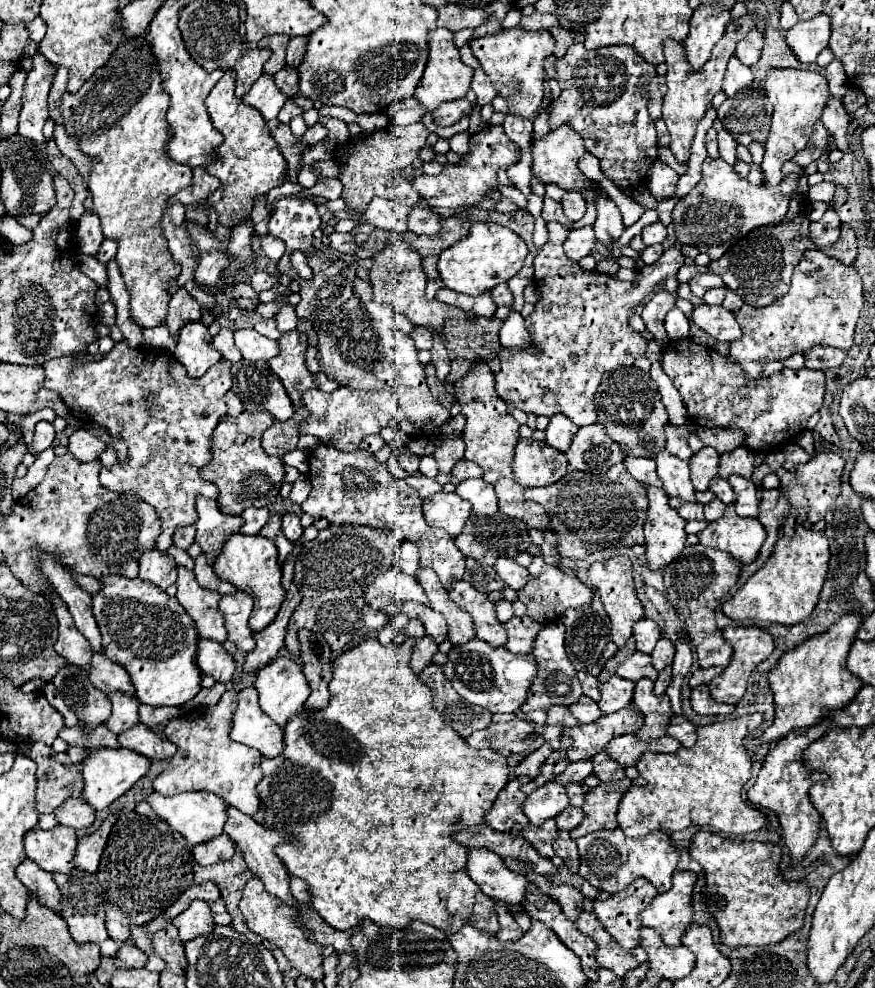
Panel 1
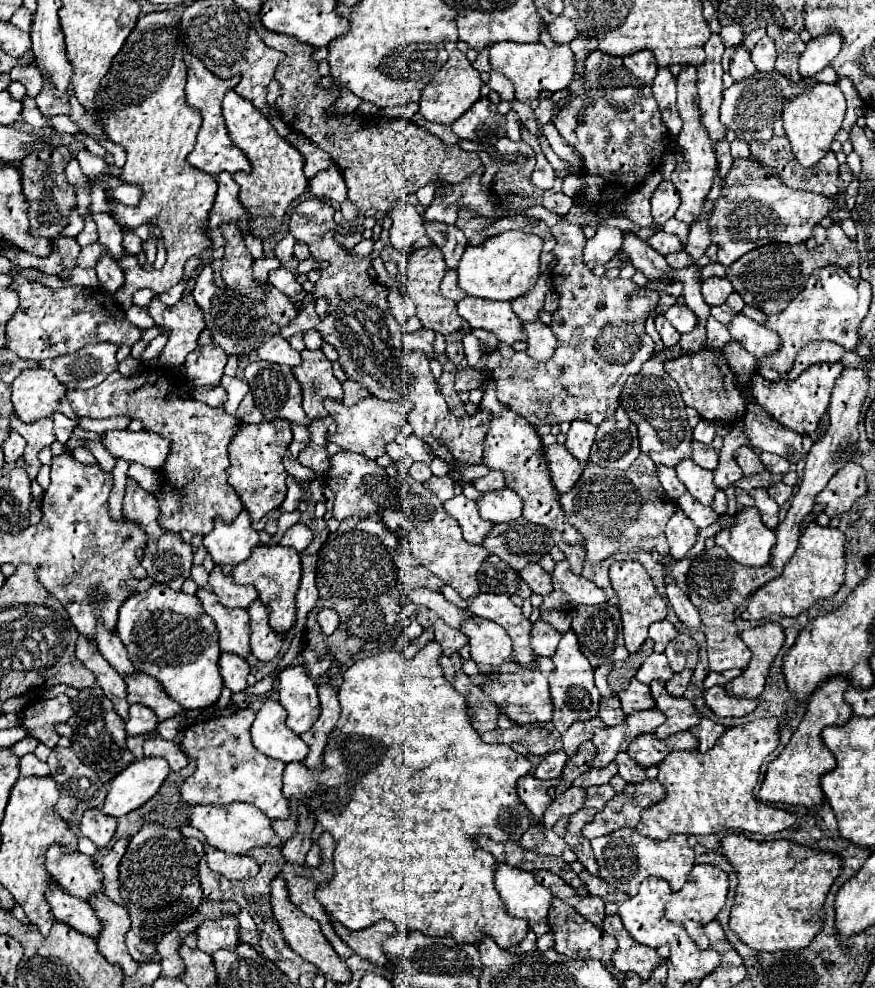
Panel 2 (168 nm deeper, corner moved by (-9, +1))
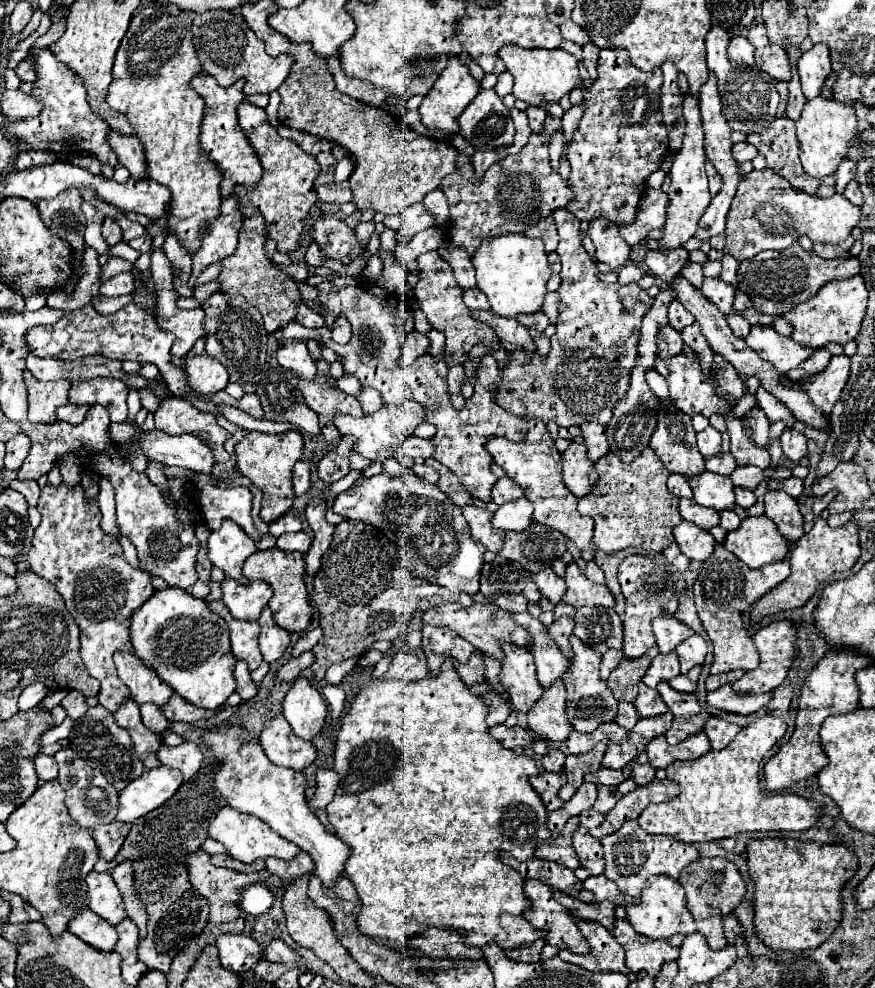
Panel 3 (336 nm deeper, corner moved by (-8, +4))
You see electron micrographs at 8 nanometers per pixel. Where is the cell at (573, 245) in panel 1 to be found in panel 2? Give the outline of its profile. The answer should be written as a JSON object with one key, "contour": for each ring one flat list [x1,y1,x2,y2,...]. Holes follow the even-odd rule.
{"contour":[[598,227,596,235,586,241,584,263,594,269,596,265,606,265,610,259,620,253,622,247,622,229,618,227]]}

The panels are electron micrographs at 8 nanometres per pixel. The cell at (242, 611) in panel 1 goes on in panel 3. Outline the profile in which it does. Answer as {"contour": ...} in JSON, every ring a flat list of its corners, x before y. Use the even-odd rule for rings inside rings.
{"contour":[[263,608,263,612,261,612,257,622,261,626,259,650,263,654,263,660,271,664,271,662,275,662,275,660,279,660,283,656,283,652,287,650,287,646,291,642,291,636,283,628,277,628,269,608]]}

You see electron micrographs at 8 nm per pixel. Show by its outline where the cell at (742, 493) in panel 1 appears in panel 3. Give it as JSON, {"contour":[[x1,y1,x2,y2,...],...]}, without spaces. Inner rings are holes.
{"contour":[[775,490,765,492,765,516,777,524,777,530,791,542,797,542,803,536,803,516,799,504,789,494]]}

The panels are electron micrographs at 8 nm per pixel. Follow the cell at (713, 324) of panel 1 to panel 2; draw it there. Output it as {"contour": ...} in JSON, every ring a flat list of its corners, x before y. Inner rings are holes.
{"contour":[[738,313,730,321,728,331,732,333,732,339,740,341,744,345,744,349,748,353,752,353,754,357,766,357,766,355,778,351,778,343,782,343,778,333,774,333,772,329,766,329,764,325,748,319,742,313]]}

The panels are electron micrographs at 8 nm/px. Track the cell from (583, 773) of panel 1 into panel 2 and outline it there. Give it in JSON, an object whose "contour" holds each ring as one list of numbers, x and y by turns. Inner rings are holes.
{"contour":[[610,763,604,769,590,769,588,773,584,773,582,777,578,777,578,781,574,781,576,787,592,787,592,785,604,785,610,783,610,779,618,773,618,765]]}

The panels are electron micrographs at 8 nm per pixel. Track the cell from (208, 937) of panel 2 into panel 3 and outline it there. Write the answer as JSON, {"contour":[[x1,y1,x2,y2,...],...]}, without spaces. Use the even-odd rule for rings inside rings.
{"contour":[[221,934,215,940,221,966,231,972,247,972,259,962,261,946,245,934]]}

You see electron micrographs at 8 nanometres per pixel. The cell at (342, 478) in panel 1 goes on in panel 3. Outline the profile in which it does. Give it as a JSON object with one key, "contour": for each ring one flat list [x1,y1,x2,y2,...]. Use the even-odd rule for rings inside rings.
{"contour":[[385,472,371,476,371,478,365,478,363,474,359,474,355,484,335,498,333,512,341,514,347,520,361,520,361,522,369,522,371,526,377,526,389,540,397,542,399,558,411,574,425,578,427,582,445,586,451,592,467,592,469,596,475,596,479,592,479,574,481,574,483,556,487,550,485,550,485,546,477,544,471,538,469,526,467,526,459,506,453,504,447,498,447,494,441,492,435,484,425,482,423,478,415,476,413,472,409,472,407,478,393,478]]}

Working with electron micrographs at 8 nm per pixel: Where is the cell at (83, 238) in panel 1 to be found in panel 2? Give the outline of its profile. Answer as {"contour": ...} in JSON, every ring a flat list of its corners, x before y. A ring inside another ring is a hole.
{"contour":[[108,255,102,257,94,269,98,273,98,281,100,281,104,291,116,293,124,285,124,273,122,273,122,269,116,265,116,261,112,257,108,257]]}

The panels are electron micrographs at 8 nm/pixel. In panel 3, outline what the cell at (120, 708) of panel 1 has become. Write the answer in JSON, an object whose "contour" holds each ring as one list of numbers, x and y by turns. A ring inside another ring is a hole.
{"contour":[[149,702,147,704,141,704,141,716,143,716,143,724,149,730,153,730,155,734,163,732,169,726,167,718,161,714,161,710,155,704,149,704]]}

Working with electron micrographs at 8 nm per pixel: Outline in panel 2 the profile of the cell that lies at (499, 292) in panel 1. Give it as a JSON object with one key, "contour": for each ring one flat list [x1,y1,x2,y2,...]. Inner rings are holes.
{"contour":[[542,273,538,283,524,297,518,297,518,299,512,301,512,309,522,323,538,321,540,313,544,311,544,295,550,287,552,287,550,277,546,273]]}

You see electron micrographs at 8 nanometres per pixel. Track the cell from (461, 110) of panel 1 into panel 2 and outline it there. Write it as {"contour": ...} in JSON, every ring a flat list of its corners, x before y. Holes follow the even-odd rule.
{"contour":[[482,97,458,121,454,121,452,131,460,139,494,147,498,139,506,137,506,119,498,113,496,105,492,105,488,97]]}

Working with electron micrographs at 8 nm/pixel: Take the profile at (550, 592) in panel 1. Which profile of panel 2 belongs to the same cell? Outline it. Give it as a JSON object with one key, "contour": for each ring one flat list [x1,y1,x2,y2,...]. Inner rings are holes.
{"contour":[[568,561,556,563,552,581,554,581,554,591,544,597,542,609,570,611,578,605,598,605,608,601,606,593,600,587,596,587,592,581,580,575,574,575,570,571]]}

